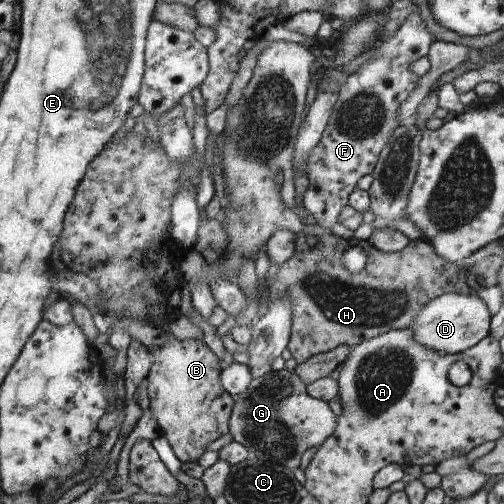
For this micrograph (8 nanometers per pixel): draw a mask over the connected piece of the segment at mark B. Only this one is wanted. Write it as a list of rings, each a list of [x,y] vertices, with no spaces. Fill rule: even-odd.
[[[167,336],[161,345],[151,345],[148,380],[148,405],[161,428],[183,462],[199,460],[207,446],[230,432],[236,399],[221,384],[222,357],[217,356],[201,338],[180,339]]]

